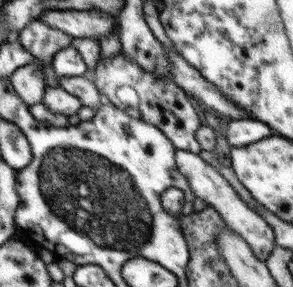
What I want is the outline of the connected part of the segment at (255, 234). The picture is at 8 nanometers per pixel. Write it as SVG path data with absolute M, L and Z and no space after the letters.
M177 149L175 162L179 172L187 179L187 184L189 184L191 192L196 197L199 197L199 199L203 199L204 203L207 203L207 206L215 208L221 214L221 218L223 218L223 222L227 224L227 227L238 233L250 245L257 259L265 262L276 246L273 228L260 215L251 211L249 205L247 205L248 203L240 199L235 189L221 177L221 173L213 165L209 165L209 163L203 161L199 154Z

